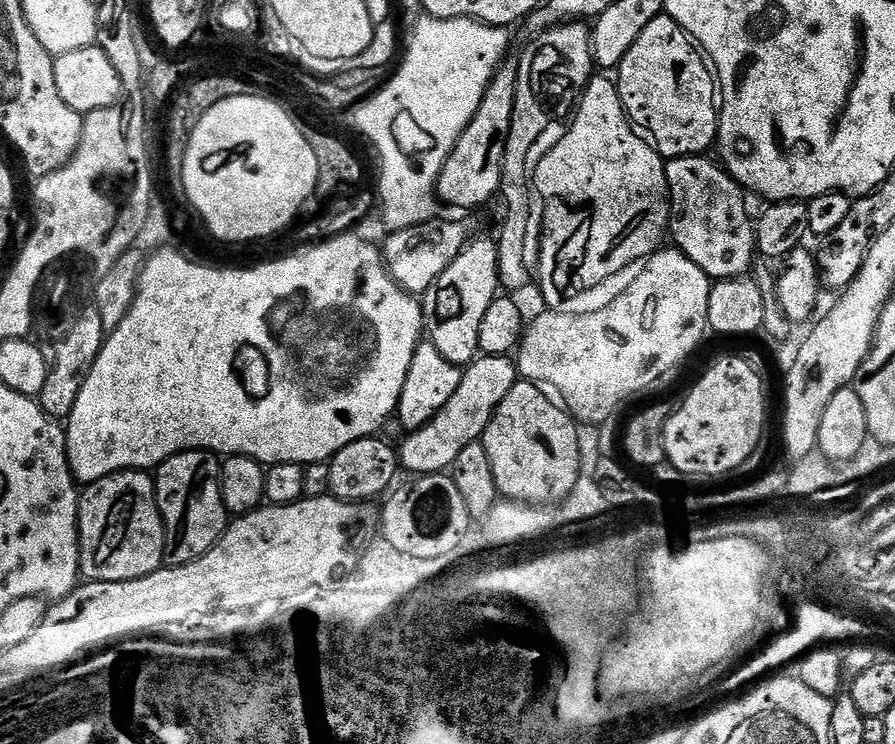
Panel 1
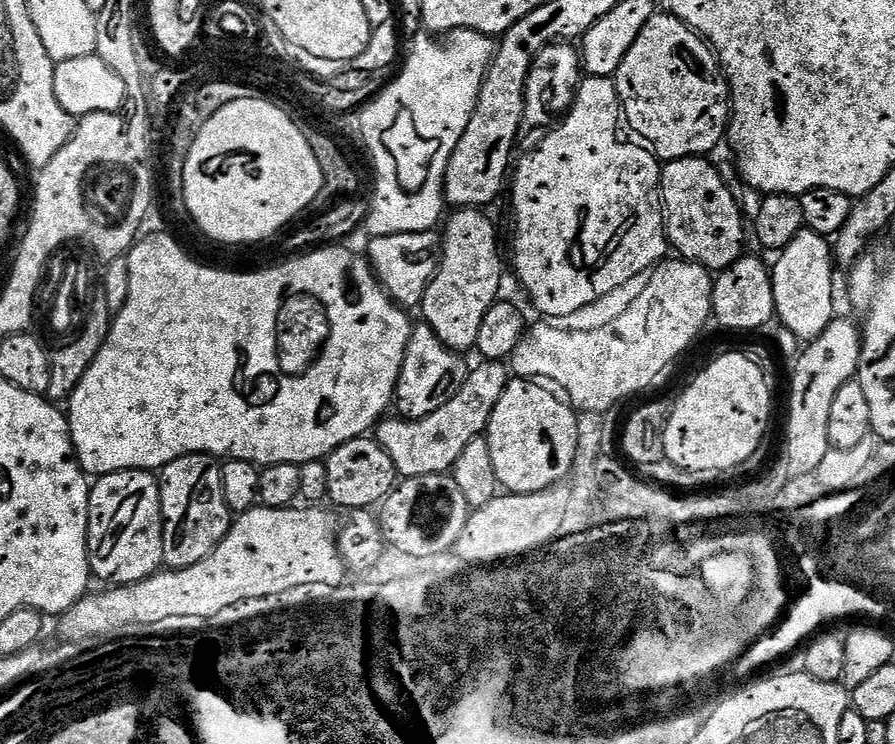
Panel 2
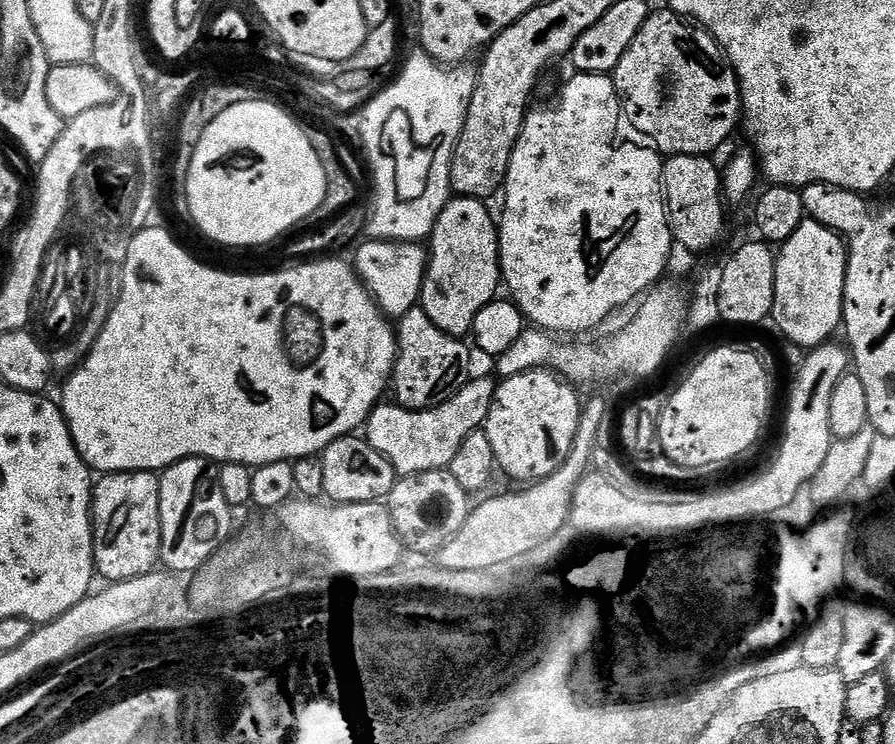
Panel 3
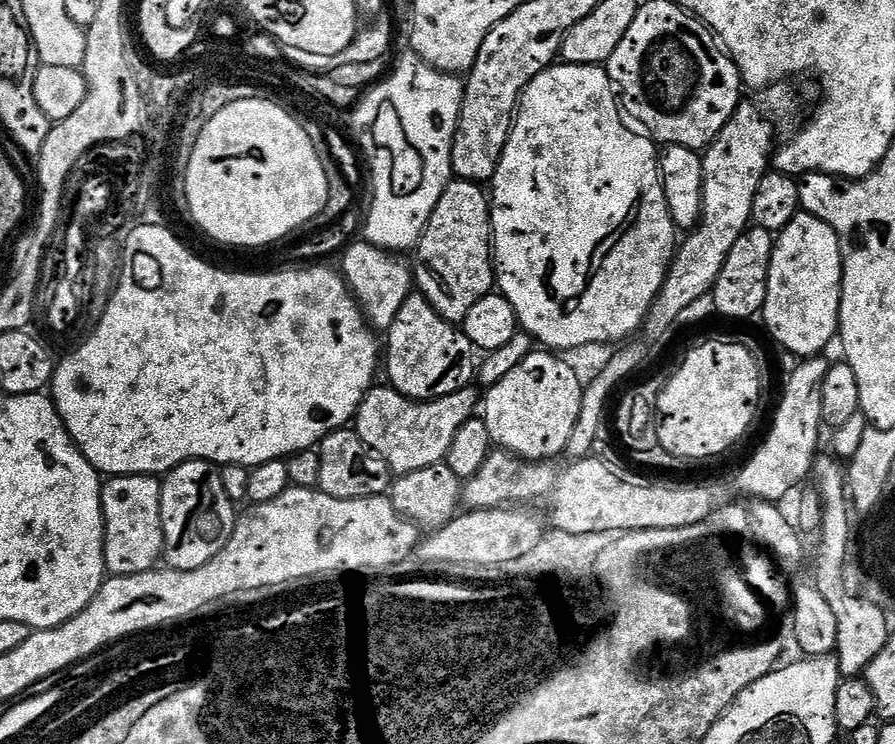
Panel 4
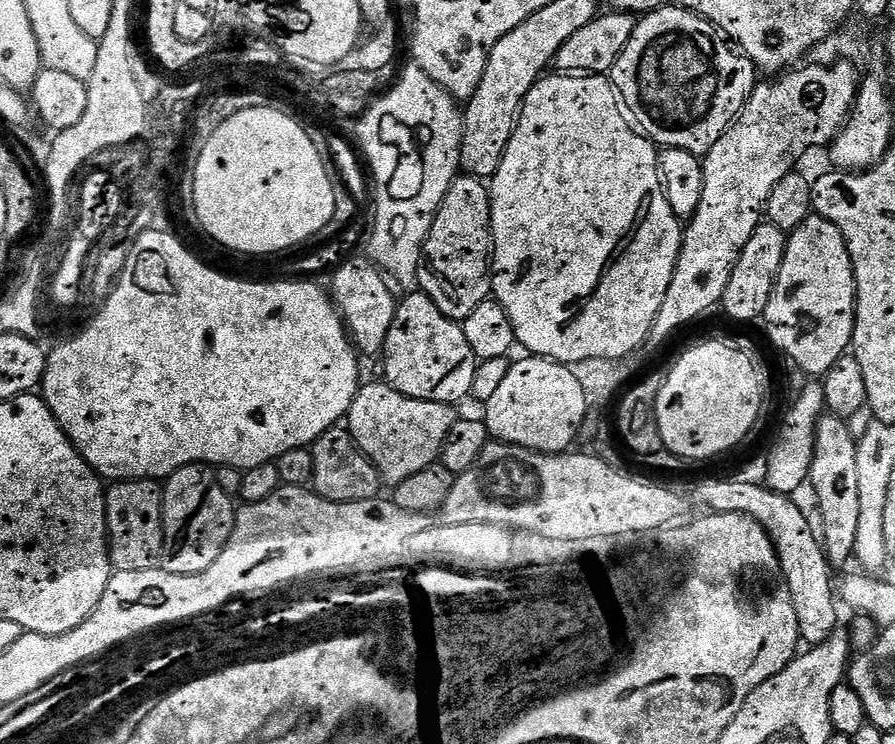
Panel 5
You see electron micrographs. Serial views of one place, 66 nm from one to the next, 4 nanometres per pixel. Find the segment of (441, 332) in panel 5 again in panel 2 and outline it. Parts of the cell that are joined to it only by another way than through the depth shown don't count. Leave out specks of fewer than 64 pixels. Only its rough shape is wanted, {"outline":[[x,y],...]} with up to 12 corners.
{"outline":[[430,325],[410,334],[394,408],[421,420],[470,371]]}

